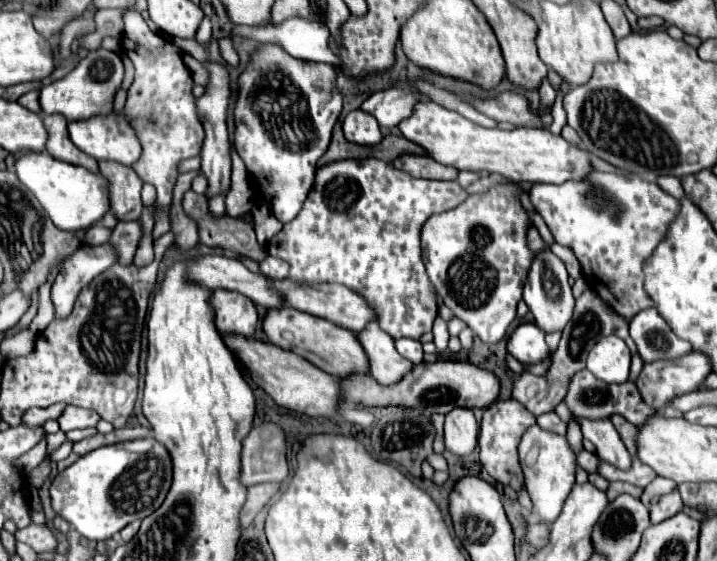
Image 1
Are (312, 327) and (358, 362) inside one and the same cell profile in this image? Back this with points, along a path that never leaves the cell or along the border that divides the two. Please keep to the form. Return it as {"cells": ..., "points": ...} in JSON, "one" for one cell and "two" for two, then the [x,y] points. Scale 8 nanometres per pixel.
{"cells":"one","points":[[358,355]]}

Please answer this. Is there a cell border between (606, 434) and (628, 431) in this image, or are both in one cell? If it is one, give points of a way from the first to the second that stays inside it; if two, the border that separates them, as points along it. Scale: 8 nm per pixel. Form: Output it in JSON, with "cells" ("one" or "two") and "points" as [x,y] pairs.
{"cells":"two","points":[[611,419],[613,426],[618,430],[625,446],[632,455]]}

